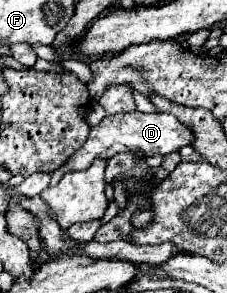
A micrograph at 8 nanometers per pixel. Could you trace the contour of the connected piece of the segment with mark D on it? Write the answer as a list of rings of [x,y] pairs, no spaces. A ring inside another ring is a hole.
[[[129,111],[129,113],[117,113],[117,115],[107,115],[99,125],[91,127],[91,133],[87,137],[87,141],[83,143],[81,149],[77,149],[77,153],[73,153],[73,157],[69,157],[69,161],[65,165],[61,165],[59,169],[53,171],[51,175],[51,185],[57,185],[59,179],[69,173],[69,171],[83,171],[87,169],[93,159],[103,157],[109,159],[117,153],[141,153],[141,155],[167,155],[177,151],[183,145],[189,145],[193,141],[193,135],[189,133],[189,129],[185,129],[185,125],[181,125],[177,121],[177,117],[167,115],[167,113],[141,113],[141,111]]]

